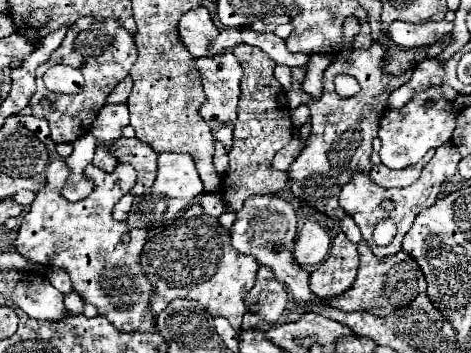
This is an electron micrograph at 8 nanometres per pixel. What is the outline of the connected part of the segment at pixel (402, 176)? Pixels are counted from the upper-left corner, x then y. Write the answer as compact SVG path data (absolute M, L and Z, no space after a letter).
M430 149L423 159L416 165L408 165L404 169L390 169L386 165L372 165L370 169L370 177L382 185L382 187L406 187L410 183L414 183L420 175L420 171L434 157L435 149Z

